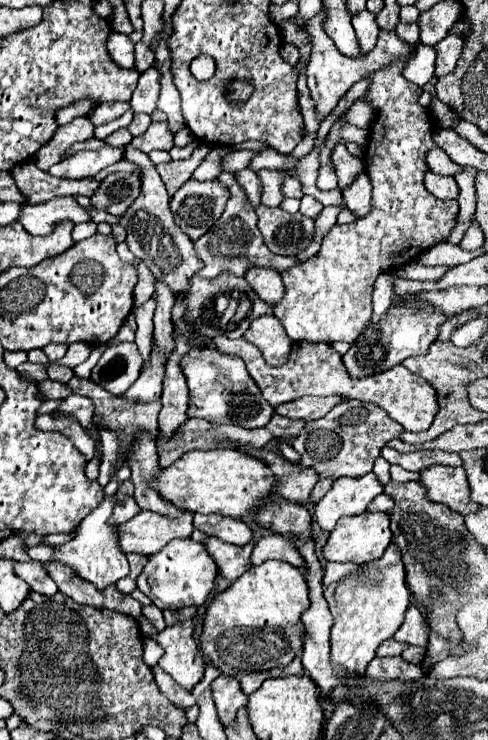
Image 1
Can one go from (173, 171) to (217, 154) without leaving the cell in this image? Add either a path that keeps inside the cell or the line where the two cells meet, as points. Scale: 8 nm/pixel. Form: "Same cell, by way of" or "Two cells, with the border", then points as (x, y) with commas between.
Two cells, with the border (191, 179), (191, 175), (194, 173), (195, 169), (203, 162), (203, 160), (211, 152), (211, 150)

